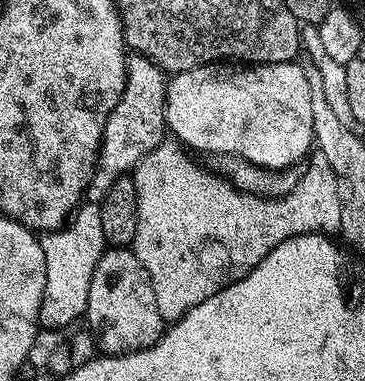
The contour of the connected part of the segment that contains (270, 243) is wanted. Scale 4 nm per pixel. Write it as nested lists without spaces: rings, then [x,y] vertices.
[[[167,137],[137,164],[133,172],[137,189],[137,233],[133,250],[141,265],[145,265],[149,281],[153,281],[153,297],[157,297],[157,309],[161,309],[164,321],[180,319],[189,309],[201,305],[201,301],[209,301],[213,293],[241,281],[241,277],[249,274],[271,250],[281,245],[281,241],[292,239],[294,235],[331,237],[339,231],[339,185],[329,161],[321,154],[310,156],[307,172],[296,181],[295,188],[280,199],[238,191],[233,184],[218,179],[190,157],[188,148],[178,139]]]

